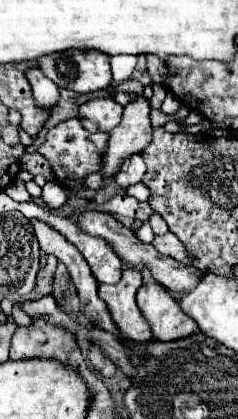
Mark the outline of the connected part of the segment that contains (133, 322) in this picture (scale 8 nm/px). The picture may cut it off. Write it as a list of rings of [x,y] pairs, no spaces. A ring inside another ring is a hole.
[[[129,267],[123,271],[123,277],[119,283],[115,285],[99,285],[99,297],[105,301],[109,313],[111,313],[111,319],[115,321],[117,329],[119,329],[119,335],[123,341],[127,341],[129,345],[143,345],[143,343],[151,343],[153,341],[153,335],[151,335],[151,329],[149,329],[149,323],[147,319],[143,319],[137,303],[135,303],[135,293],[137,289],[141,287],[143,283],[143,275],[137,267]]]

